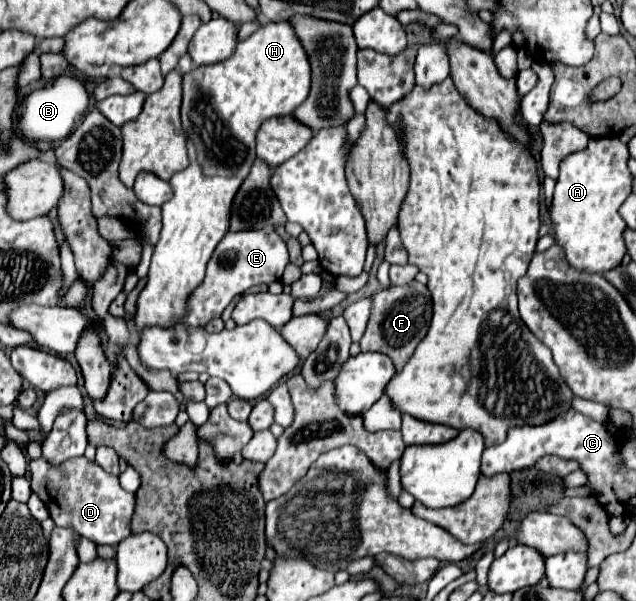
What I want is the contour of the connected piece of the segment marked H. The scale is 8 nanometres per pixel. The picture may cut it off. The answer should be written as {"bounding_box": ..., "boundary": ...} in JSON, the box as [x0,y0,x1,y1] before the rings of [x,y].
{"bounding_box":[137,23,311,331],"boundary":[[[265,23],[251,37],[239,41],[235,53],[213,65],[199,65],[193,71],[183,75],[183,105],[181,105],[181,121],[183,131],[187,135],[187,151],[189,151],[189,167],[181,173],[175,173],[169,181],[173,187],[173,199],[167,201],[163,209],[163,231],[161,239],[155,245],[149,281],[139,295],[137,301],[137,331],[149,325],[173,327],[177,319],[185,311],[185,297],[203,281],[205,265],[215,251],[217,243],[229,231],[231,217],[231,201],[249,175],[249,169],[255,161],[255,141],[257,131],[265,119],[291,115],[311,91],[311,63],[301,47],[301,41],[295,29],[281,23]]]}

